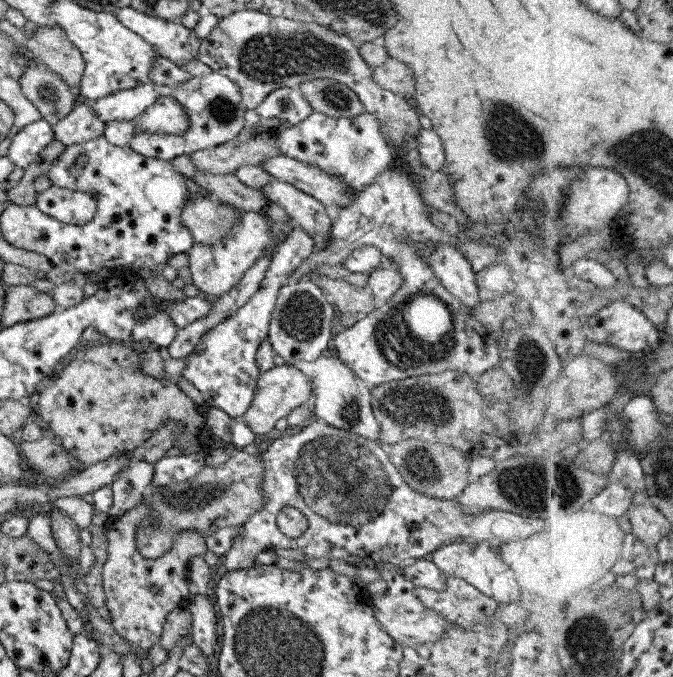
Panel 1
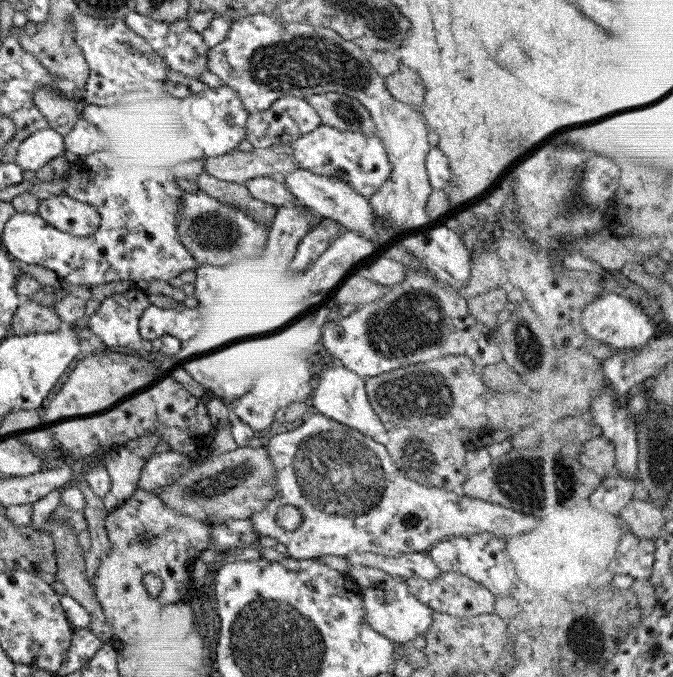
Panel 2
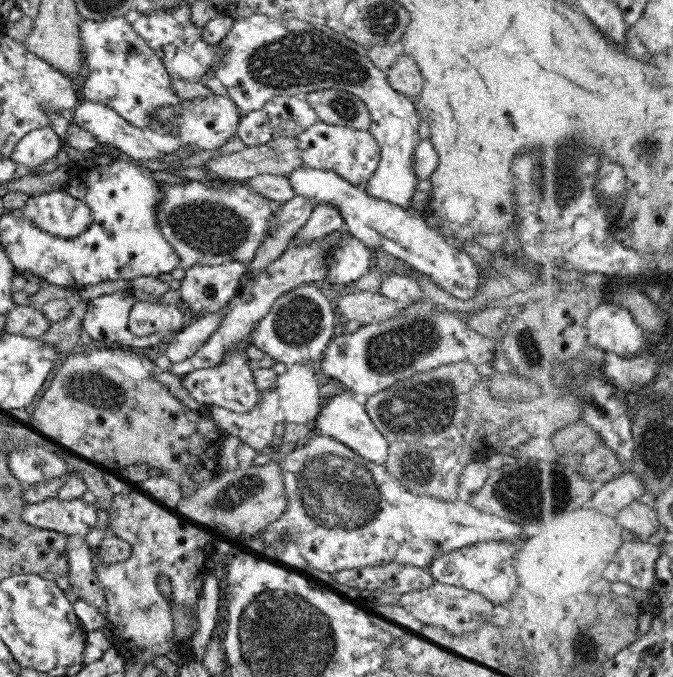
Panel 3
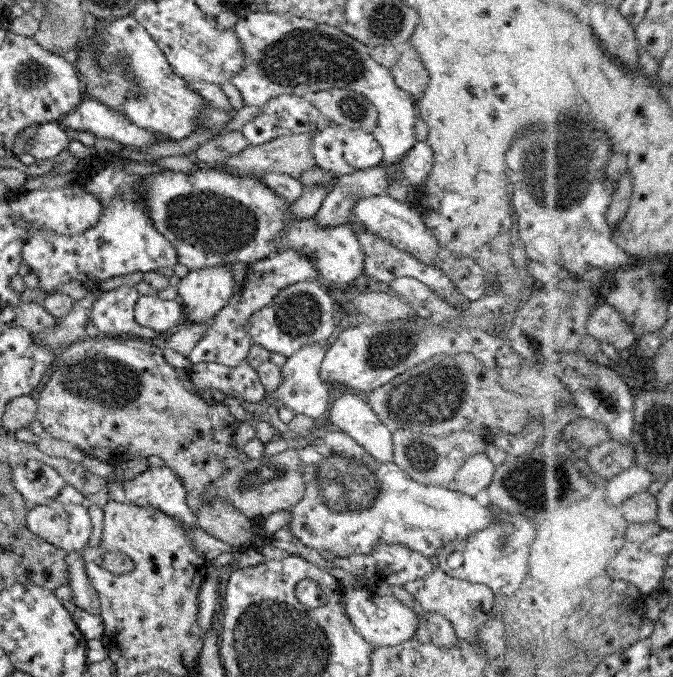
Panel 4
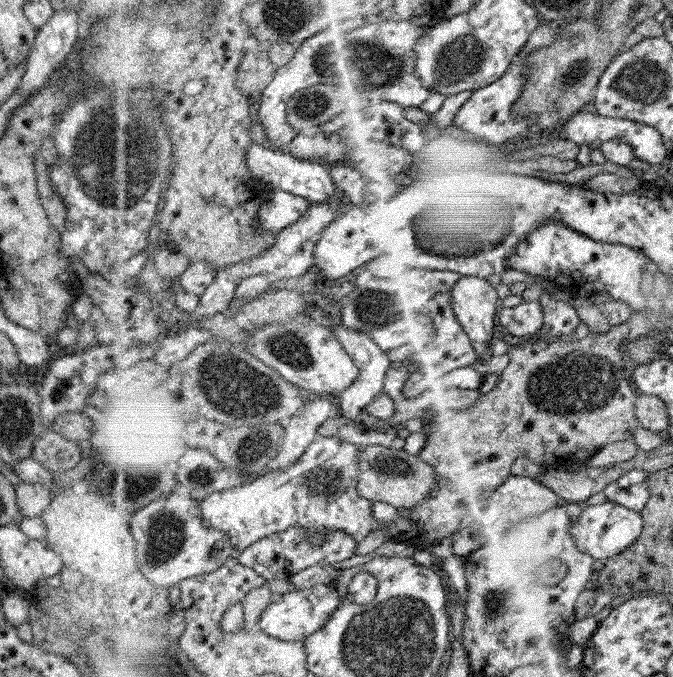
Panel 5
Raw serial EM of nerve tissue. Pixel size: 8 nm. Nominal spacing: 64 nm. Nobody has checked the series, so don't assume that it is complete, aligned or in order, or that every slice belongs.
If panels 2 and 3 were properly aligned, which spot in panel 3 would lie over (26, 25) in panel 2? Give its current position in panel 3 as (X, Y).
(20, 24)

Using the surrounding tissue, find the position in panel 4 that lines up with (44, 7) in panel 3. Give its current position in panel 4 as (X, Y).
(47, 3)

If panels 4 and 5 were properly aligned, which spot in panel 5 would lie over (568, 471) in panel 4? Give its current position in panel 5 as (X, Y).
(102, 467)

